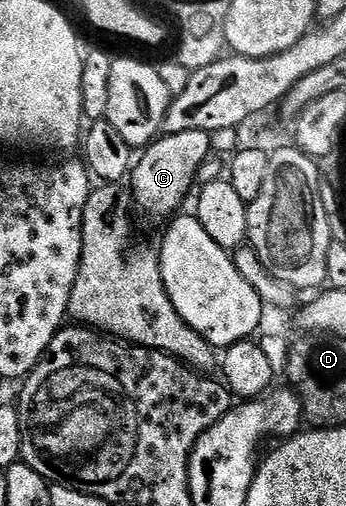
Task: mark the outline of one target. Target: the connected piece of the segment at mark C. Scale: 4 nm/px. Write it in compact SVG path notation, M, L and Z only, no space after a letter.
M187 129L187 133L162 134L144 148L131 168L131 199L136 210L138 207L157 219L180 212L181 202L188 197L189 190L191 195L194 190L193 183L198 182L199 169L210 162L209 150L213 147L213 139L214 136L210 132Z

